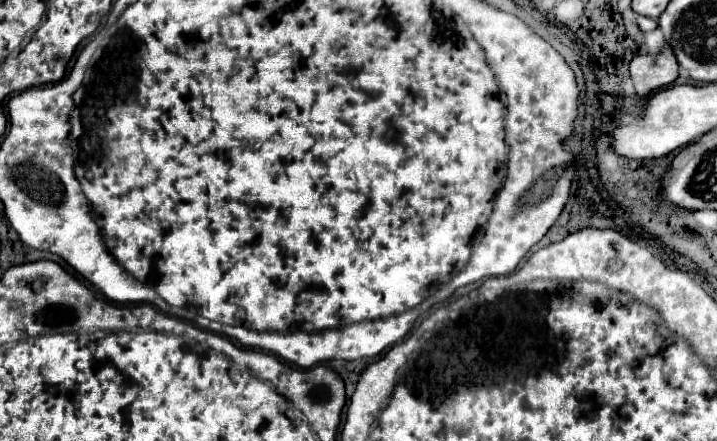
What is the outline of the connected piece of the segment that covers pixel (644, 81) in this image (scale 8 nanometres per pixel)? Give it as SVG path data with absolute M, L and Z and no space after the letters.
M669 45L657 55L637 55L631 61L631 77L639 97L663 89L677 79L677 59Z

